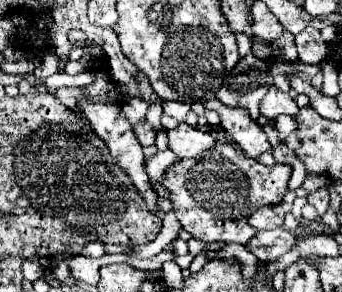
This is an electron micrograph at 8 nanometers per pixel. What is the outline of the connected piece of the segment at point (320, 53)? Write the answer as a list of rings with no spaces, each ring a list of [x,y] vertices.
[[[306,27],[302,33],[296,35],[296,49],[298,59],[306,65],[320,65],[326,57],[326,41],[314,27]]]

